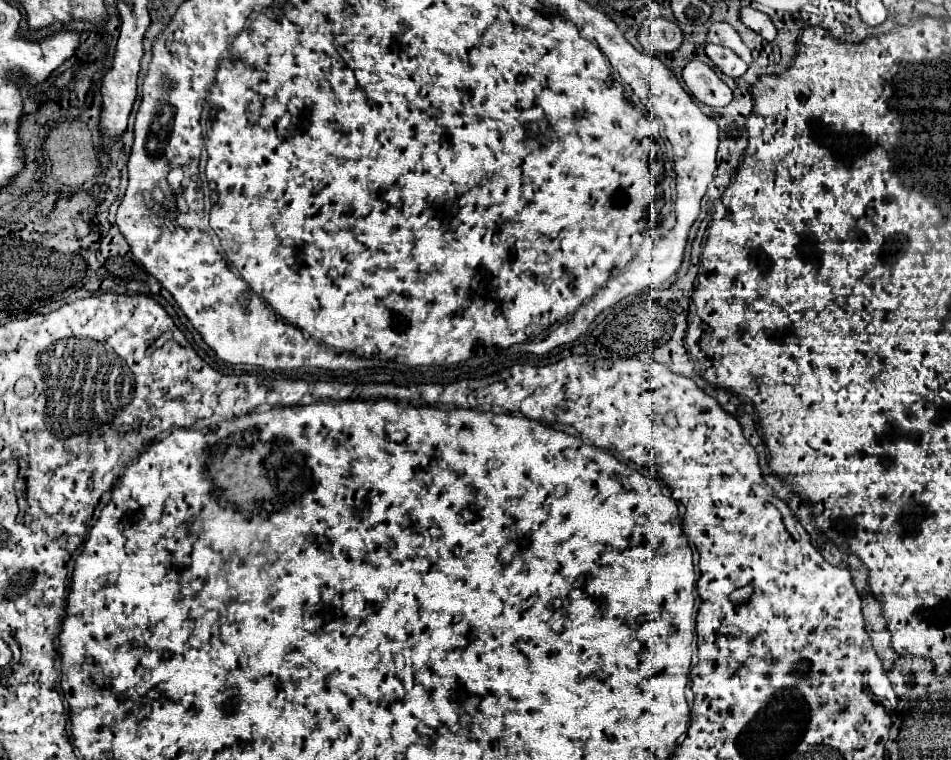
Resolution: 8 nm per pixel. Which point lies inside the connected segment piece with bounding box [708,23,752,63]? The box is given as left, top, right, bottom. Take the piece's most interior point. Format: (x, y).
(720, 33)

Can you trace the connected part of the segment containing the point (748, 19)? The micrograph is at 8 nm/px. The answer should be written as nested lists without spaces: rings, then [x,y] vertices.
[[[742,7],[740,15],[742,15],[742,23],[746,27],[750,27],[756,33],[760,33],[766,41],[774,41],[776,27],[772,25],[772,21],[770,21],[770,17],[766,13],[760,13],[760,11],[752,9],[752,7]]]

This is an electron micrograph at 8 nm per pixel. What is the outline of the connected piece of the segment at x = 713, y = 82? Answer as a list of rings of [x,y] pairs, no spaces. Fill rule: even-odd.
[[[690,61],[682,71],[682,79],[692,97],[710,107],[724,107],[732,101],[730,87],[716,75],[710,65],[702,61]]]

